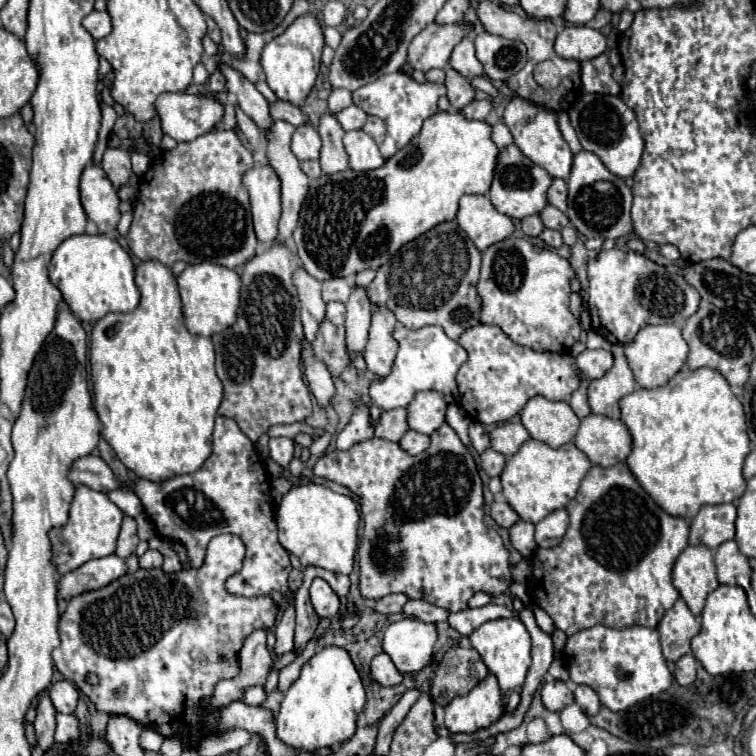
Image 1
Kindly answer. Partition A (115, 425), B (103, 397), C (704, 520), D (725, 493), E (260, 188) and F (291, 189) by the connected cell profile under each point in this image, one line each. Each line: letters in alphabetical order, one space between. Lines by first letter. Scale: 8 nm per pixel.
A B
C
D
E
F

